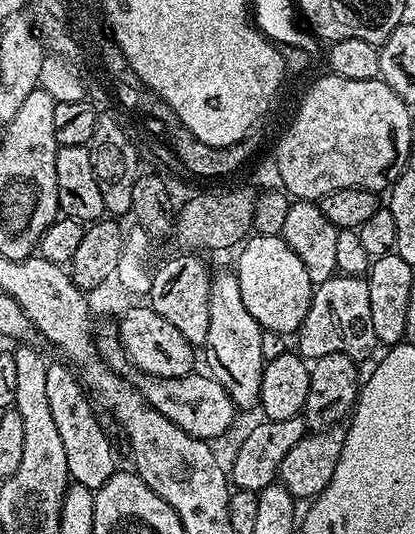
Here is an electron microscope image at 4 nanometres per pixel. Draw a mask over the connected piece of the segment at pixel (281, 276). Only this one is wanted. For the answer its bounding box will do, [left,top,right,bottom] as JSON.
[236,233,315,336]

